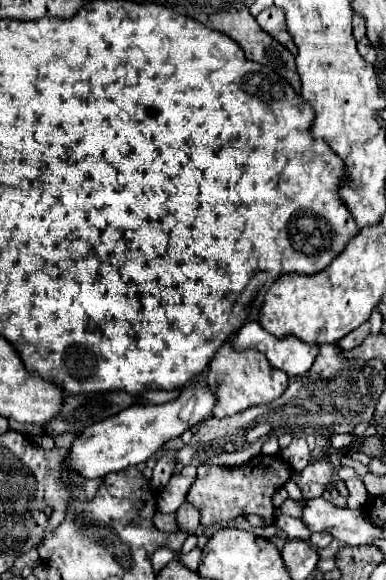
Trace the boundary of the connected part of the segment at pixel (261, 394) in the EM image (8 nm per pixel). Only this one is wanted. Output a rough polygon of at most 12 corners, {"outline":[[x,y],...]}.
{"outline":[[229,340],[207,378],[213,416],[233,416],[277,400],[287,376],[259,352]]}

